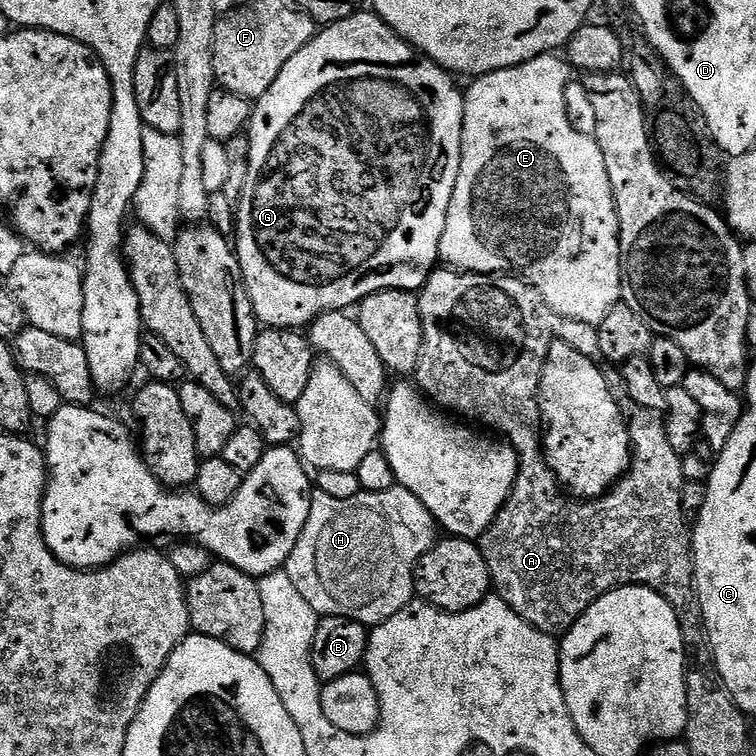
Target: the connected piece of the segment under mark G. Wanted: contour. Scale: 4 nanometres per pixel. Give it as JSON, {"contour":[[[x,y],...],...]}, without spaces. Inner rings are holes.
{"contour":[[[360,10],[355,16],[337,24],[321,27],[311,42],[298,50],[286,66],[282,66],[282,74],[278,74],[274,86],[255,101],[252,120],[246,129],[250,146],[248,177],[240,194],[242,196],[238,198],[234,233],[236,257],[240,259],[240,269],[261,325],[304,330],[324,312],[351,309],[351,304],[352,307],[359,305],[375,292],[391,288],[416,292],[423,288],[440,260],[442,230],[446,230],[446,214],[450,210],[450,198],[458,182],[462,158],[464,92],[456,85],[456,80],[453,73],[419,52],[413,44],[408,44],[372,10]]]}

